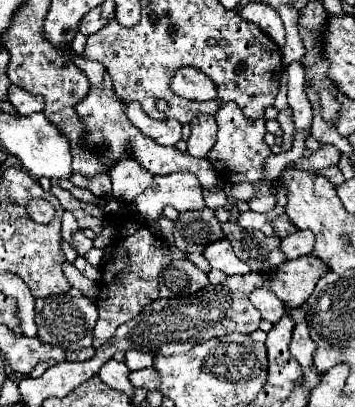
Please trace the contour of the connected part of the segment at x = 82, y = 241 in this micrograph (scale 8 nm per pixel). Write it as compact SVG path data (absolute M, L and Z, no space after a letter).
M80 230L72 234L72 248L78 252L78 256L84 256L92 248L92 240L88 240Z

